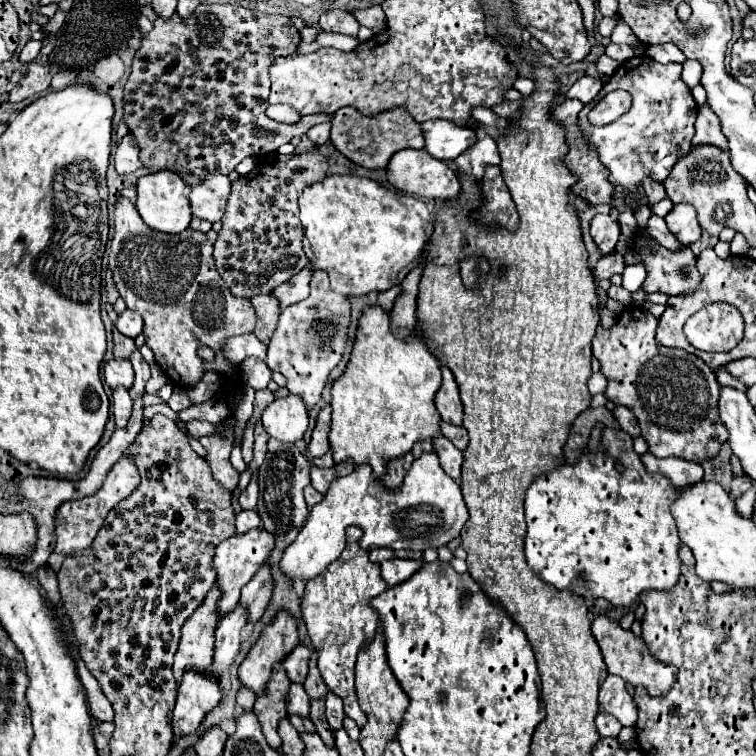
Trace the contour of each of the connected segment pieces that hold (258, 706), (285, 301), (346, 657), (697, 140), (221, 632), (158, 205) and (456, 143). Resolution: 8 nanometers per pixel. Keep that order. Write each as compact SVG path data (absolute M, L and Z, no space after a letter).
M274 664L272 676L266 684L266 692L256 698L254 714L258 716L262 724L262 732L266 736L266 742L278 750L280 748L280 736L278 736L278 722L286 718L286 694L288 694L290 678L286 676L286 670L282 664Z
M306 264L306 268L302 268L302 272L298 272L298 276L292 276L288 282L274 288L274 296L280 300L282 310L286 306L296 304L296 302L300 302L300 300L304 300L308 296L310 276L312 276L312 264Z
M348 532L348 542L338 560L334 560L322 576L306 582L306 592L302 596L302 618L306 622L308 636L318 650L318 668L330 692L344 700L344 712L358 726L366 724L356 692L354 692L354 664L358 648L374 638L378 628L378 612L370 606L370 600L386 590L386 582L380 576L380 564L368 560L368 552L358 546L358 532Z
M704 104L704 106L698 108L698 118L694 122L694 128L696 128L696 134L694 134L692 146L698 146L698 144L714 144L714 146L724 148L724 150L728 148L726 136L720 130L720 120L710 110L708 104Z
M238 604L234 612L228 612L220 618L220 624L216 628L216 650L214 650L214 662L210 666L214 676L222 676L228 672L230 664L234 662L238 650L240 650L240 632L246 626L246 610Z
M170 170L142 176L142 178L138 178L138 184L136 184L136 192L138 192L136 210L140 212L142 220L150 228L154 228L158 232L178 234L178 232L186 230L190 226L190 220L192 220L190 204L188 204L188 198L184 196L184 188L186 188L186 184L182 182L182 178Z
M426 120L422 122L422 134L426 140L424 150L442 162L458 158L476 140L472 128L458 126L450 120Z

